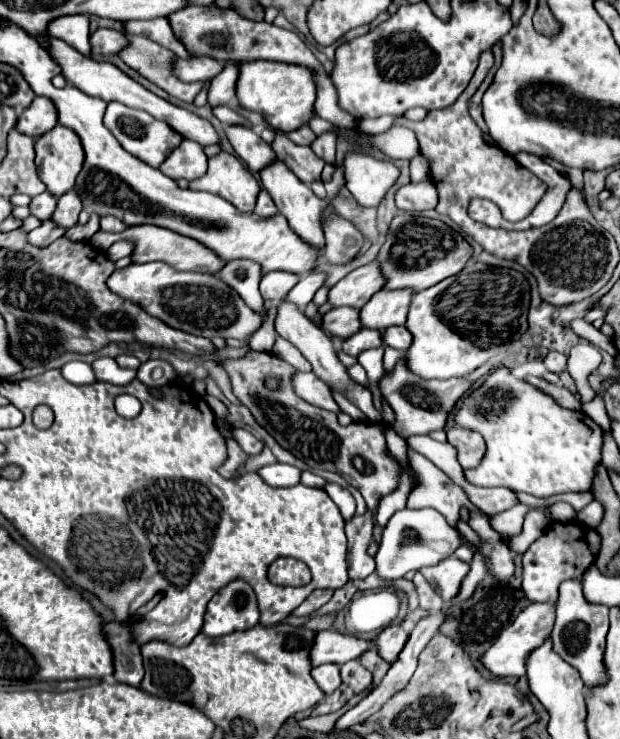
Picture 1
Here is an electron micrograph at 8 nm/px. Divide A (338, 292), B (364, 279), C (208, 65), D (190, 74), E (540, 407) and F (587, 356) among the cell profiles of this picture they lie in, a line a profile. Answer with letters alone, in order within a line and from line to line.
A B
C D
E
F

